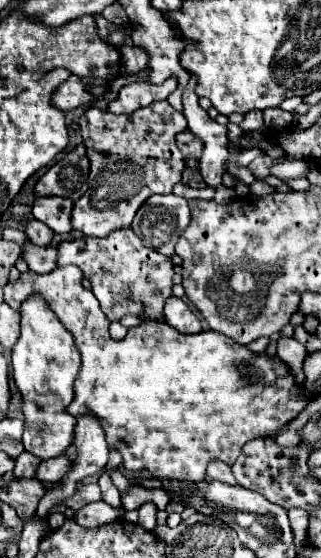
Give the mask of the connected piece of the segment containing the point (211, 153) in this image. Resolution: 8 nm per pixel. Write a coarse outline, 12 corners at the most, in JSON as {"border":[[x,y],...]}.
{"border":[[198,78],[182,94],[192,134],[204,140],[200,174],[212,188],[222,184],[228,130],[200,108]]}

